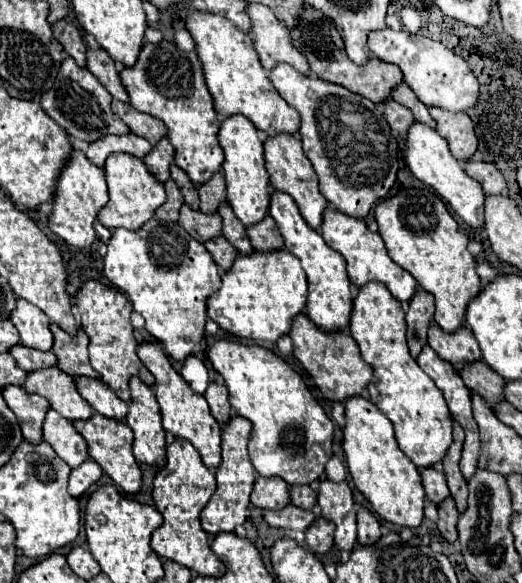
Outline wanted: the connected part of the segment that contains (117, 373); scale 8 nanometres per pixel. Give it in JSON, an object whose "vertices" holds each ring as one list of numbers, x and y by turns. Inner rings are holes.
{"vertices":[[84,281,80,291,76,293,76,309,80,313,80,325,84,327,86,335,90,337,90,363,98,371,100,379,122,399,130,401,128,391,128,379,132,375,140,377,146,385,154,383,152,373,142,365,142,361,136,355,136,339,132,335,132,323,130,313,132,305,126,299,126,295,114,287,108,287,100,281]]}

